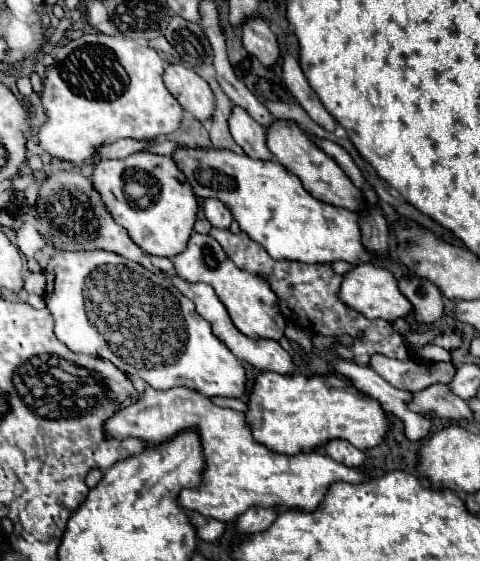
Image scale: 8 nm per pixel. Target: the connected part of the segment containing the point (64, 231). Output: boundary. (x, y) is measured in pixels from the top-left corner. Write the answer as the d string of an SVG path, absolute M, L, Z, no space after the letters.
M58 169L46 175L46 179L38 187L38 231L44 237L46 245L58 249L58 251L110 251L116 255L122 255L130 261L136 261L144 265L148 271L160 273L146 251L142 251L128 235L128 231L114 223L114 217L110 211L106 211L106 203L102 203L102 197L98 191L94 191L92 179L78 175L78 169Z

